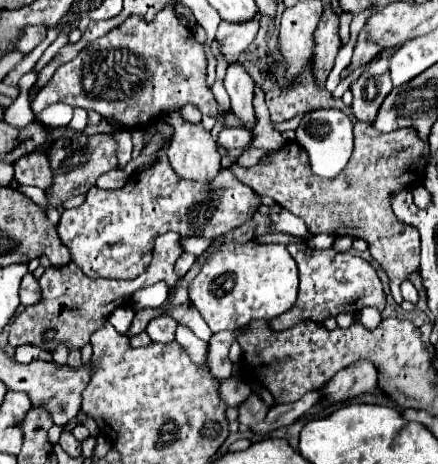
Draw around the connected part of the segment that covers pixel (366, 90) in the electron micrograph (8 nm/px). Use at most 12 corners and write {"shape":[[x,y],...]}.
{"shape":[[390,73],[360,75],[352,113],[372,123],[384,95],[392,91]]}

